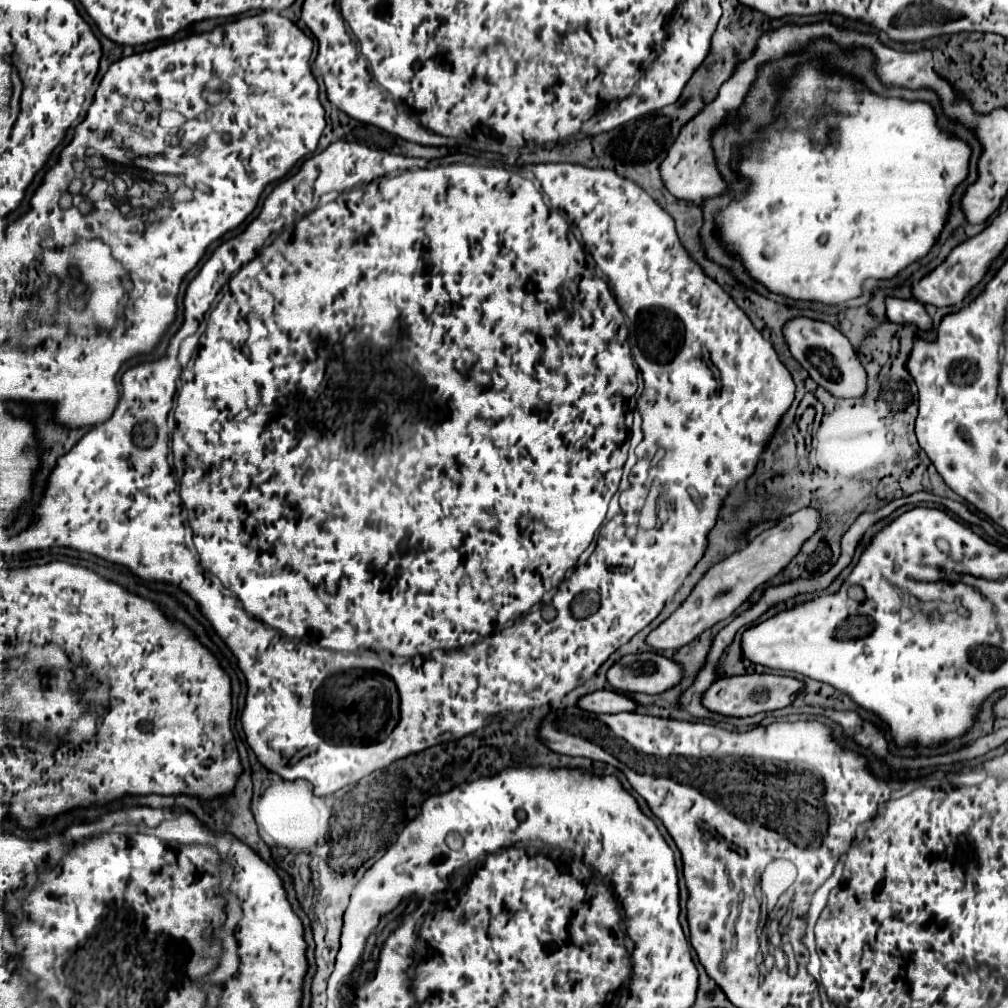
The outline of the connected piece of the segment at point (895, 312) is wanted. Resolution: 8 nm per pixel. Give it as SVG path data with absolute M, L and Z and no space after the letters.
M886 297L886 317L894 323L914 323L920 329L930 329L932 321L922 303L914 299Z

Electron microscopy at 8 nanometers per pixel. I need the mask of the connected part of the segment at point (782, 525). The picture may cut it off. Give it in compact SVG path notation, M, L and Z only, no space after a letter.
M816 509L796 511L784 517L772 529L762 531L744 549L732 553L730 557L710 567L706 575L696 583L692 593L686 597L686 601L666 621L662 621L656 629L650 631L650 635L646 637L646 645L650 645L656 651L678 649L690 643L694 637L698 637L714 623L730 617L750 597L750 593L756 587L766 583L770 577L774 577L780 569L784 569L790 563L790 559L800 551L802 543L816 531L816 527L818 527Z

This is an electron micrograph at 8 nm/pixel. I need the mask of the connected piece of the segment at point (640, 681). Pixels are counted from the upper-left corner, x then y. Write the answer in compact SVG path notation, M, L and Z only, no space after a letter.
M646 651L636 655L624 655L616 661L608 673L606 681L620 693L648 693L656 695L676 685L682 677L678 663Z

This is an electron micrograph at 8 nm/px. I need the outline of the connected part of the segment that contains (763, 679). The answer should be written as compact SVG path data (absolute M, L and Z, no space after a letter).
M752 673L742 677L720 677L704 691L702 705L708 711L720 713L726 717L752 717L758 713L768 713L768 711L776 711L790 705L800 691L802 691L802 683L794 677L784 677L784 675Z

